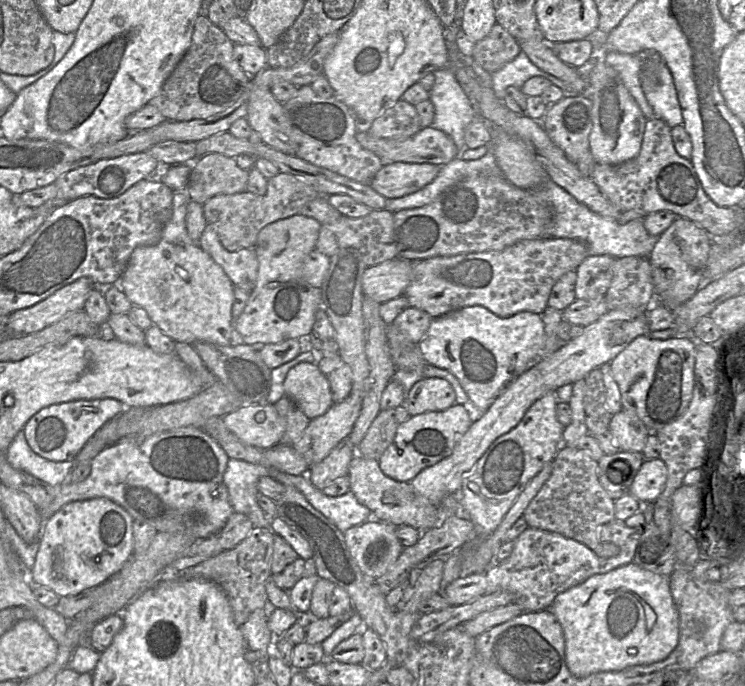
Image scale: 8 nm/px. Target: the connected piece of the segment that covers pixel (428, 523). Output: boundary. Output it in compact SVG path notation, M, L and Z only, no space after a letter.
M356 454L349 464L347 476L350 481L350 491L379 521L388 522L394 526L410 525L425 531L436 526L442 519L442 510L439 506L419 495L410 482L396 481L386 476L376 460Z

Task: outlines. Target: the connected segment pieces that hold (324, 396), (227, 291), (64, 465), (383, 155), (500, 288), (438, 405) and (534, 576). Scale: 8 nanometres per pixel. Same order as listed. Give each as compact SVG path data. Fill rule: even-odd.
M299 363L285 378L285 396L310 419L323 415L334 403L328 379L317 364Z
M185 190L174 192L172 215L163 227L160 241L154 246L139 246L133 250L118 286L134 306L143 308L152 323L175 342L193 345L202 341L229 346L237 341L232 318L234 285L221 266L189 237L185 216L190 200Z
M22 430L12 440L6 452L6 459L13 468L24 471L51 486L61 485L67 481L75 467L73 459L58 462L36 454L28 445Z
M431 125L422 128L418 133L404 139L383 139L372 136L366 128L360 128L356 139L366 150L375 154L383 165L392 163L419 163L445 165L458 157L458 149L452 138Z
M540 238L522 240L500 251L464 253L454 256L438 256L413 261L413 278L404 296L409 306L425 311L434 318L444 316L460 308L481 305L500 317L509 317L521 311L542 315L554 284L561 276L576 271L588 256L586 245L568 238Z
M422 378L410 389L404 406L410 416L444 411L456 403L453 386L443 378Z
M615 519L607 524L598 526L595 531L597 532L597 538L601 542L612 542L619 548L617 555L610 558L602 558L579 541L567 538L558 533L528 527L514 540L512 553L506 560L495 562L482 573L458 578L443 590L442 596L450 606L458 606L496 591L507 591L514 596L514 603L519 605L523 612L550 610L558 594L583 583L593 575L604 574L633 562L638 542L644 532L644 527L628 527L624 521Z

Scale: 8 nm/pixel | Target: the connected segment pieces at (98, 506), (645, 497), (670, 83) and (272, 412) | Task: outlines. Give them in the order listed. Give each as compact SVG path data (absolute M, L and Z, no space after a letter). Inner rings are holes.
M104 497L64 505L45 522L31 569L33 586L44 586L59 597L66 597L106 582L133 556L133 520L124 508Z
M659 458L645 459L638 470L629 493L640 503L654 503L667 480L667 467Z
M665 61L659 64L657 88L654 91L644 93L654 111L654 117L662 119L671 128L683 124L682 109L674 79Z
M274 404L242 405L223 417L226 427L243 443L266 450L279 444L286 422Z

